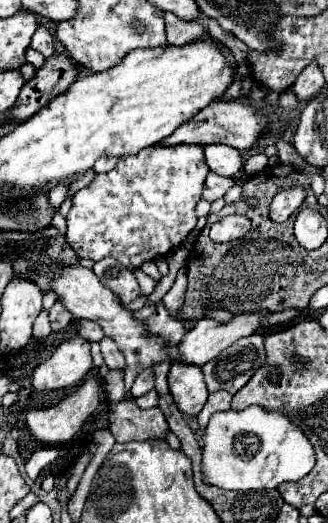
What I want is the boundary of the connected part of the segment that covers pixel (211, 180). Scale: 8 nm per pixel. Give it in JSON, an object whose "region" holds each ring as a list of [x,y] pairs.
{"region":[[[209,172],[207,180],[205,180],[205,190],[203,190],[203,198],[213,202],[213,200],[219,200],[225,196],[225,192],[235,184],[233,178],[223,178],[215,172]]]}

